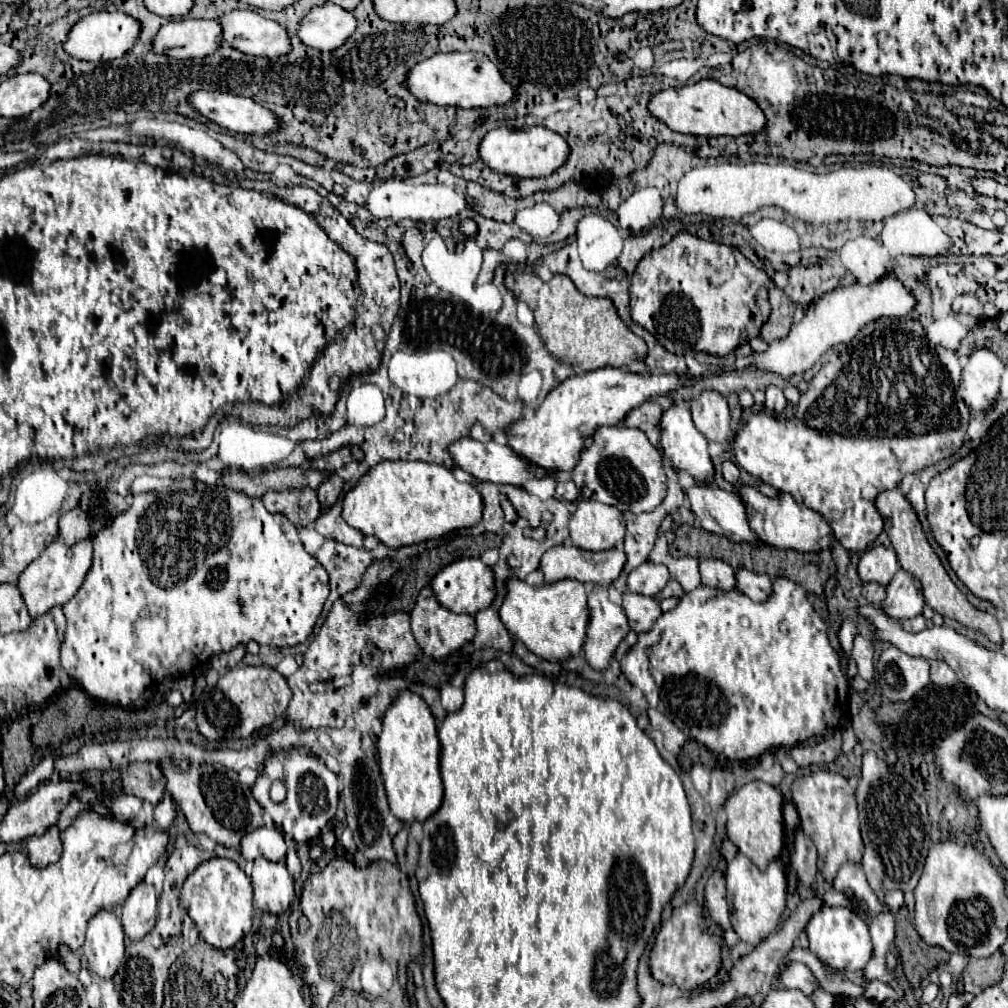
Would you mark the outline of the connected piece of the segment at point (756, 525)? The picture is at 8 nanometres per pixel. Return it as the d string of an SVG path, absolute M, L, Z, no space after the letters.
M742 485L740 497L748 509L748 519L750 519L754 533L768 545L808 553L808 551L828 549L834 543L834 533L832 533L830 525L824 521L824 517L820 517L816 511L808 509L806 505L796 503L794 497L788 493L782 493L774 499L770 499L770 497L762 495L756 487Z

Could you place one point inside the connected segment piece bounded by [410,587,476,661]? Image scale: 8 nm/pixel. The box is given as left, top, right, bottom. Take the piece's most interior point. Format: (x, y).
(439, 632)

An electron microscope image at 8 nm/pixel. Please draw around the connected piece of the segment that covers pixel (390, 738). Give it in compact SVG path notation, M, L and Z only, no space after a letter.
M404 689L398 699L388 705L382 715L382 733L378 735L376 747L392 813L406 823L416 819L426 821L432 813L436 813L442 801L440 739L436 733L436 717L418 693Z

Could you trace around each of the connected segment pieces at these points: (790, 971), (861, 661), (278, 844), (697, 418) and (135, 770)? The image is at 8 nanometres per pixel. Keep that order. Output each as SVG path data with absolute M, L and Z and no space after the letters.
M792 963L782 973L782 985L786 989L800 989L804 995L812 995L818 989L818 979L804 963Z
M856 635L854 647L852 647L852 659L858 665L858 675L866 681L872 681L874 677L874 645L864 635Z
M260 827L260 829L244 835L240 853L246 861L254 861L256 857L266 857L270 861L284 861L286 843L284 843L284 837L280 831Z
M704 391L698 399L690 401L692 419L696 429L708 439L716 443L730 441L732 427L730 427L730 411L726 399L716 391Z
M132 763L128 769L122 769L124 793L150 801L152 805L160 803L166 795L166 777L158 763Z

